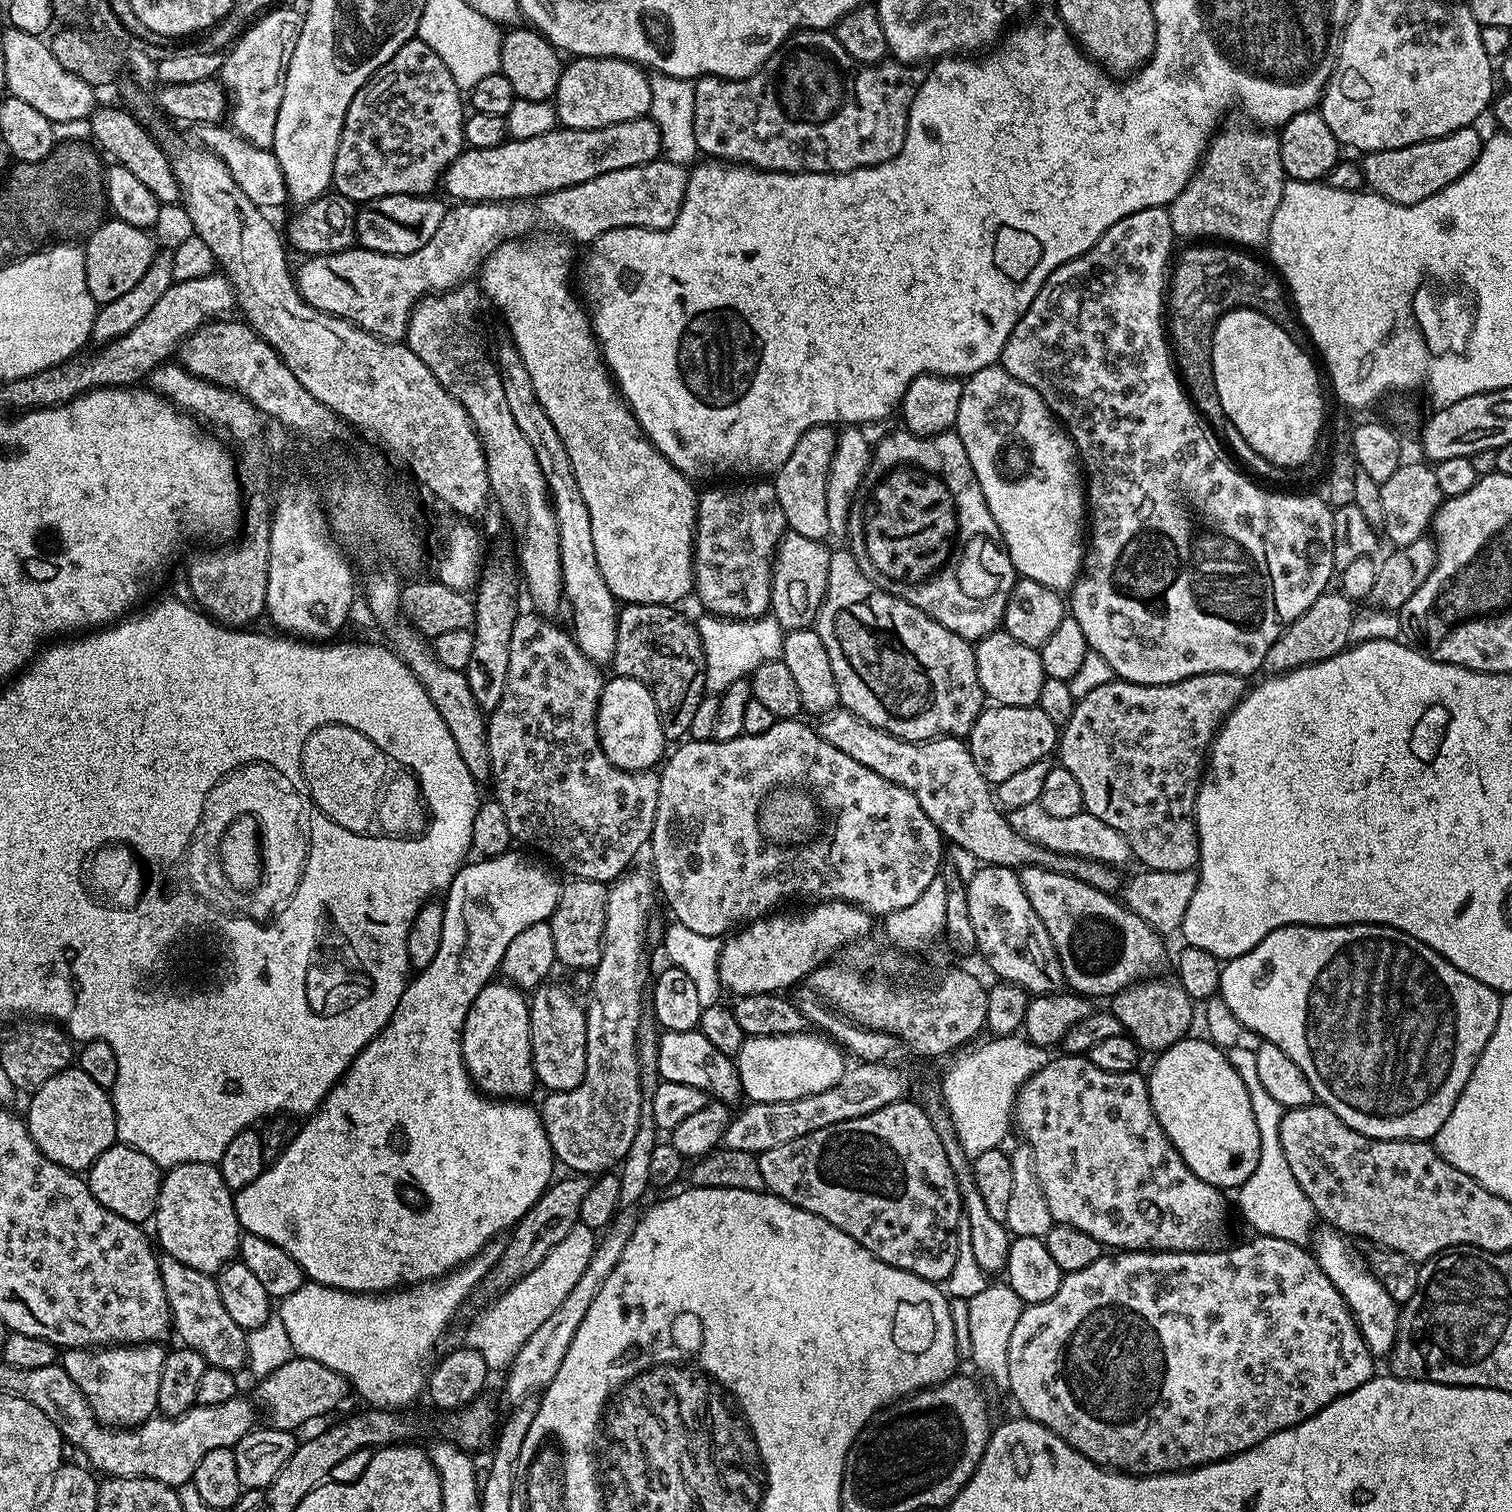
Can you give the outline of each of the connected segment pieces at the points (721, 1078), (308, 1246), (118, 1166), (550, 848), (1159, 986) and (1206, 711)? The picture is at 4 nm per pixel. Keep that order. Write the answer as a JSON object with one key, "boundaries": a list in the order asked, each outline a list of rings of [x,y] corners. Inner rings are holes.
{"boundaries":[[[[661,1031],[658,1036],[658,1062],[656,1071],[660,1073],[661,1080],[670,1082],[686,1082],[690,1086],[698,1086],[698,1090],[708,1093],[714,1100],[721,1100],[724,1104],[735,1105],[736,1099],[741,1099],[740,1076],[736,1072],[733,1057],[722,1054],[717,1050],[700,1031],[695,1032],[665,1032]]],[[[509,850],[497,856],[476,858],[473,859],[473,864],[468,862],[461,867],[446,889],[448,897],[443,897],[442,900],[444,905],[442,942],[438,946],[438,954],[434,954],[434,962],[419,969],[415,973],[416,977],[413,975],[407,981],[390,1022],[386,1022],[383,1030],[353,1058],[348,1071],[326,1094],[319,1108],[299,1125],[290,1146],[286,1146],[283,1154],[277,1160],[271,1161],[265,1167],[264,1173],[254,1178],[254,1182],[250,1182],[250,1186],[241,1188],[235,1193],[236,1213],[241,1229],[250,1234],[258,1234],[258,1238],[266,1238],[274,1242],[274,1246],[286,1250],[286,1254],[290,1254],[290,1258],[298,1262],[305,1277],[313,1284],[347,1292],[383,1294],[447,1276],[453,1268],[467,1264],[473,1256],[480,1255],[490,1242],[497,1239],[496,1235],[499,1232],[507,1233],[515,1228],[526,1214],[526,1210],[530,1210],[530,1206],[538,1202],[538,1198],[547,1191],[554,1180],[552,1147],[550,1138],[546,1138],[546,1130],[540,1121],[539,1111],[524,1104],[528,1102],[521,1102],[516,1098],[500,1099],[487,1094],[481,1095],[468,1076],[460,1049],[466,1014],[474,998],[478,998],[481,990],[495,977],[492,975],[497,975],[502,958],[506,954],[506,946],[510,946],[510,942],[514,942],[514,938],[518,938],[518,934],[526,930],[526,926],[534,926],[534,922],[551,920],[552,911],[558,906],[561,881],[556,881],[538,861],[516,851]]],[[[117,1142],[105,1150],[92,1167],[87,1169],[86,1179],[88,1189],[98,1202],[102,1202],[102,1206],[106,1206],[106,1210],[138,1225],[143,1225],[144,1220],[153,1219],[160,1193],[162,1169],[150,1158],[146,1158],[146,1154]]],[[[527,610],[528,612],[521,611],[516,617],[514,622],[514,634],[510,634],[510,670],[506,670],[506,688],[502,690],[502,700],[498,702],[498,706],[495,710],[487,717],[486,723],[488,725],[488,753],[490,754],[490,766],[492,767],[492,775],[490,777],[490,784],[496,787],[494,792],[495,799],[500,801],[502,810],[506,810],[506,826],[510,826],[510,834],[512,835],[513,841],[519,842],[520,840],[524,844],[529,844],[532,848],[537,848],[540,852],[545,852],[550,859],[556,864],[561,864],[569,873],[567,874],[572,878],[579,878],[582,880],[597,880],[603,884],[609,882],[615,882],[620,879],[621,876],[625,875],[629,871],[628,863],[635,858],[640,852],[640,847],[647,845],[652,838],[652,827],[654,826],[654,814],[658,810],[658,786],[660,785],[659,775],[655,771],[649,770],[646,772],[627,772],[622,770],[618,766],[614,766],[614,762],[610,762],[610,758],[606,758],[606,754],[602,754],[602,746],[598,742],[598,730],[596,729],[596,711],[600,705],[600,695],[604,689],[604,681],[606,679],[605,673],[600,672],[601,669],[598,667],[595,660],[586,658],[586,654],[582,654],[582,650],[577,646],[575,640],[572,639],[571,635],[567,631],[564,632],[559,628],[558,625],[552,624],[553,622],[549,617],[543,614],[537,614],[535,611]]],[[[1160,978],[1139,980],[1137,984],[1131,984],[1130,987],[1117,992],[1110,1000],[1110,1010],[1114,1014],[1114,1018],[1118,1018],[1121,1029],[1131,1036],[1133,1042],[1145,1053],[1152,1052],[1151,1054],[1166,1051],[1170,1046],[1174,1046],[1179,1040],[1185,1039],[1191,1033],[1188,1031],[1192,1028],[1192,1008],[1194,1008],[1194,1001],[1186,994],[1186,990],[1182,990],[1182,986],[1175,979],[1156,979]]],[[[1207,672],[1206,674],[1198,674],[1197,676],[1191,676],[1185,680],[1179,680],[1173,684],[1131,684],[1129,680],[1122,680],[1119,678],[1113,678],[1113,680],[1106,686],[1098,686],[1098,690],[1093,690],[1092,693],[1086,694],[1086,698],[1082,698],[1076,702],[1074,706],[1074,714],[1070,714],[1070,722],[1066,722],[1062,725],[1062,731],[1058,736],[1058,760],[1059,767],[1070,770],[1070,774],[1074,774],[1074,779],[1078,781],[1078,787],[1082,790],[1082,802],[1084,803],[1084,811],[1088,812],[1094,818],[1098,818],[1102,822],[1106,822],[1106,826],[1114,826],[1114,830],[1118,830],[1118,834],[1122,834],[1122,838],[1126,838],[1126,842],[1132,847],[1132,855],[1138,861],[1141,860],[1143,867],[1148,870],[1193,870],[1199,865],[1200,862],[1200,833],[1198,831],[1198,809],[1196,806],[1196,791],[1200,785],[1200,778],[1204,775],[1204,769],[1206,767],[1206,761],[1208,758],[1208,750],[1212,746],[1212,738],[1215,736],[1216,731],[1220,729],[1224,719],[1230,715],[1241,698],[1243,698],[1246,691],[1245,677],[1238,674],[1230,674],[1229,672]]]]}

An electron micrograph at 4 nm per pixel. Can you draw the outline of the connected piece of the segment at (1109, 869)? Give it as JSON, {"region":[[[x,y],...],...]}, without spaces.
{"region":[[[837,706],[832,711],[823,713],[817,720],[820,720],[815,721],[814,724],[817,734],[826,742],[830,742],[830,746],[834,746],[834,750],[842,750],[842,754],[854,758],[854,762],[862,762],[862,766],[874,770],[874,774],[910,790],[910,794],[914,794],[914,798],[918,798],[918,806],[922,806],[922,810],[926,810],[926,818],[930,818],[930,822],[934,822],[941,837],[949,845],[974,854],[981,865],[993,864],[1019,870],[1033,864],[1046,870],[1064,872],[1067,876],[1077,876],[1083,884],[1089,884],[1092,888],[1097,888],[1099,892],[1112,894],[1121,887],[1122,880],[1121,877],[1116,877],[1117,869],[1115,867],[1099,864],[1097,860],[1082,860],[1078,856],[1063,856],[1057,852],[1051,852],[1041,844],[1036,844],[1030,838],[1018,834],[1009,822],[1007,815],[998,807],[993,793],[984,792],[984,788],[989,787],[988,780],[982,778],[978,766],[974,766],[972,752],[961,737],[935,736],[932,740],[899,740],[897,736],[891,736],[889,732],[870,726],[865,720],[859,720],[854,713],[843,706]]]}

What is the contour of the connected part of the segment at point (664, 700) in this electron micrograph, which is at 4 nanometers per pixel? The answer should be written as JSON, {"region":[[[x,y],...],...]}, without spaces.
{"region":[[[624,604],[616,618],[616,652],[610,664],[615,675],[629,676],[645,684],[654,698],[658,718],[662,722],[665,741],[680,742],[688,736],[690,722],[698,710],[698,702],[706,695],[704,686],[704,667],[706,658],[702,650],[700,635],[695,623],[687,620],[682,613],[670,604]]]}

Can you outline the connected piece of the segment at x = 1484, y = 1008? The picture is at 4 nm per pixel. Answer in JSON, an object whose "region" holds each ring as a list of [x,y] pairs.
{"region":[[[1305,924],[1282,926],[1271,932],[1254,950],[1236,956],[1227,961],[1220,969],[1220,991],[1218,995],[1225,1000],[1234,1017],[1245,1028],[1249,1028],[1261,1037],[1264,1042],[1278,1046],[1306,1074],[1306,1082],[1310,1082],[1313,1097],[1325,1104],[1346,1126],[1360,1132],[1369,1140],[1423,1140],[1431,1141],[1442,1130],[1442,1122],[1450,1118],[1450,1110],[1454,1110],[1454,1102],[1462,1094],[1482,1050],[1486,1050],[1486,1042],[1490,1042],[1490,1034],[1494,1034],[1494,1026],[1498,1026],[1501,993],[1490,986],[1478,982],[1478,978],[1470,978],[1470,974],[1462,974],[1446,958],[1442,958],[1430,946],[1426,946],[1418,938],[1410,938],[1397,928],[1381,924],[1341,924],[1339,928],[1315,928]]]}

